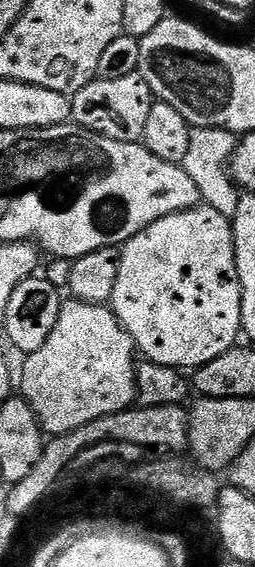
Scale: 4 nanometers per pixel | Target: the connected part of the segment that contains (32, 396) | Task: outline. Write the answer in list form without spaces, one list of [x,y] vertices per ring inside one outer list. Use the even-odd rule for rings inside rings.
[[[68,299],[60,307],[53,334],[41,350],[26,353],[24,373],[17,383],[48,437],[63,436],[97,418],[124,412],[136,403],[137,349],[110,307]]]

